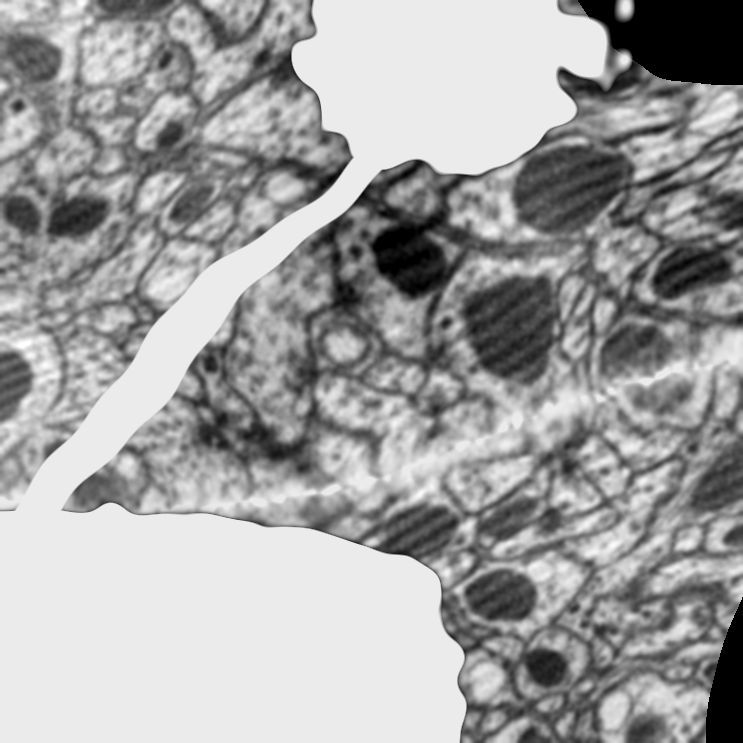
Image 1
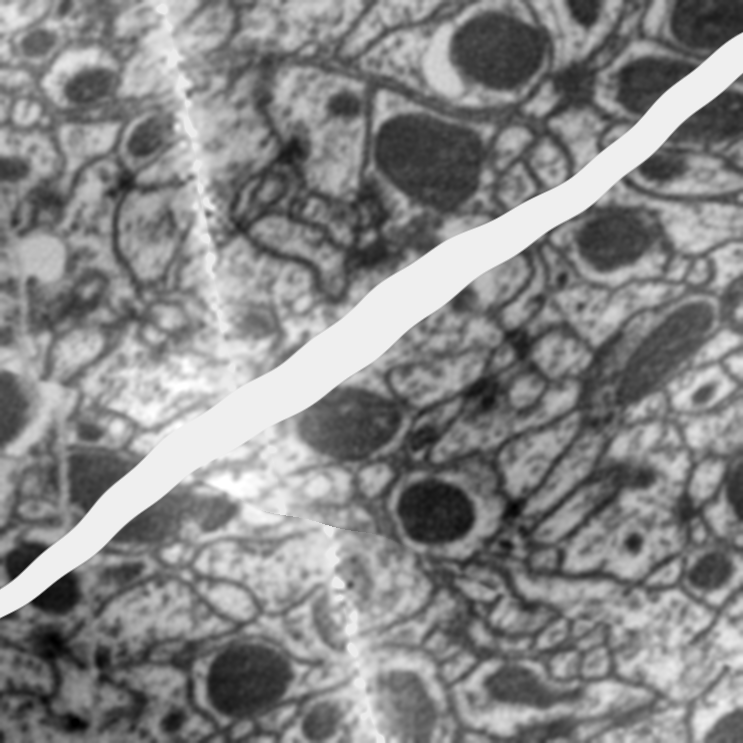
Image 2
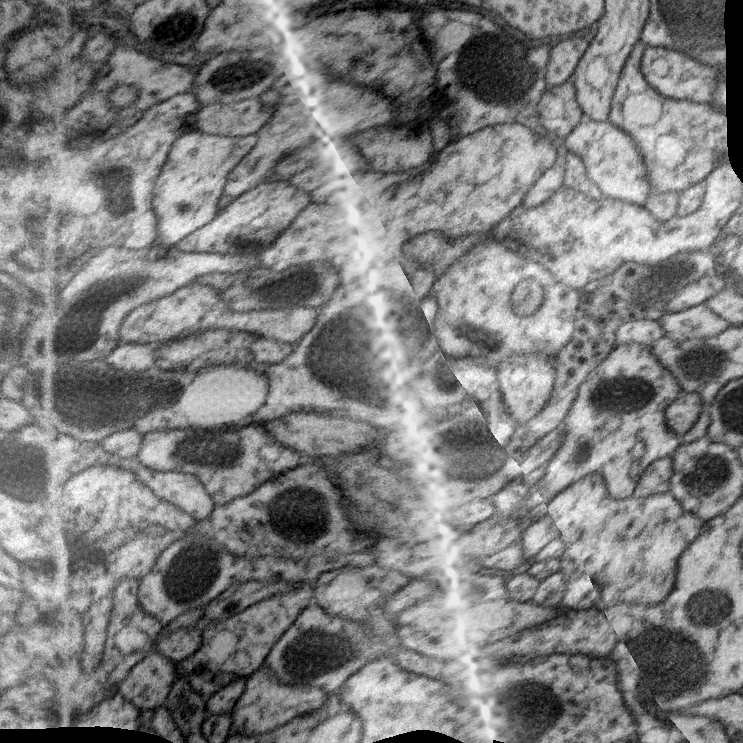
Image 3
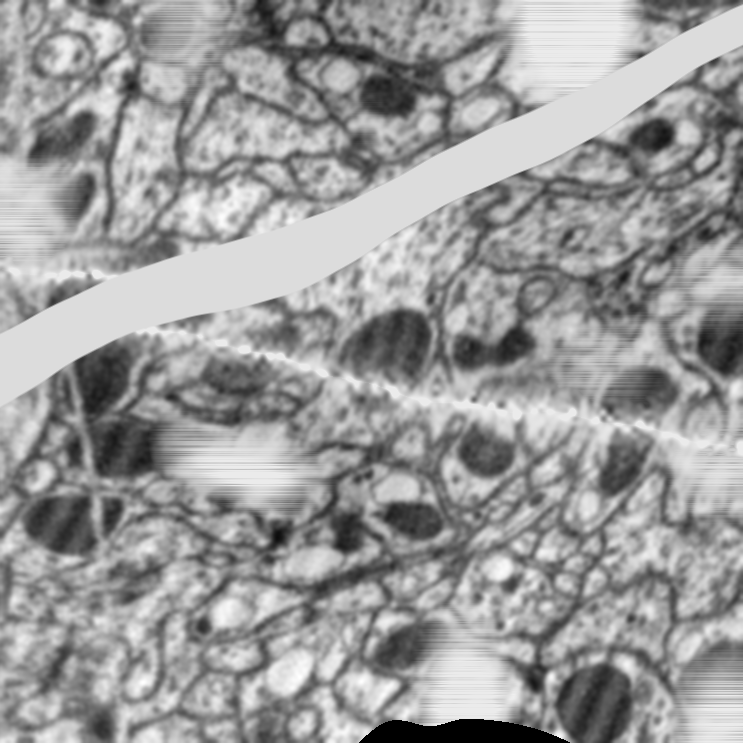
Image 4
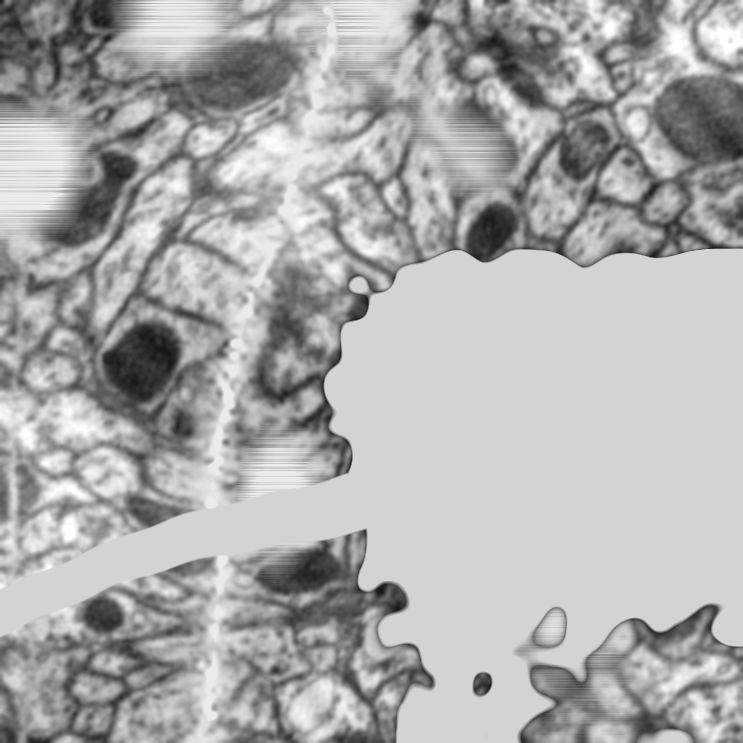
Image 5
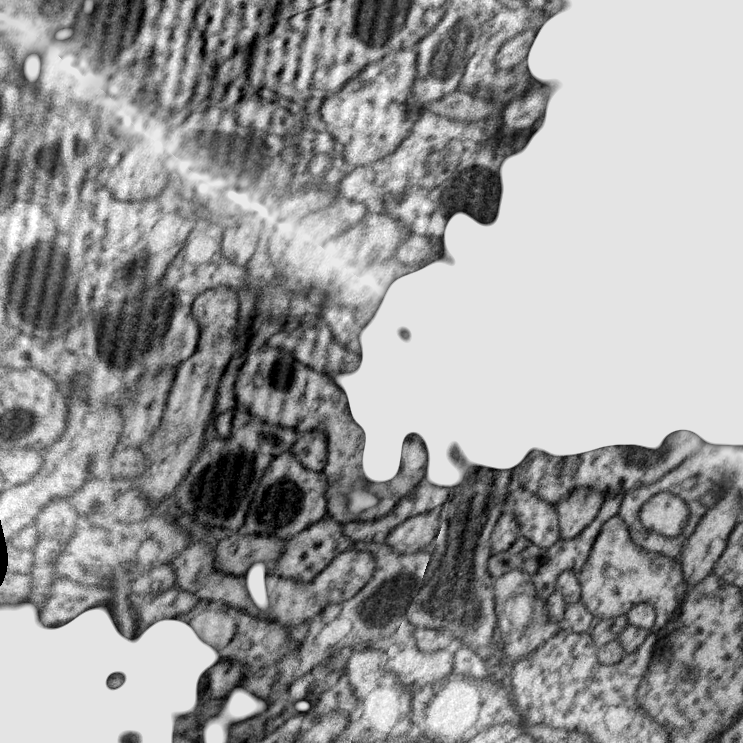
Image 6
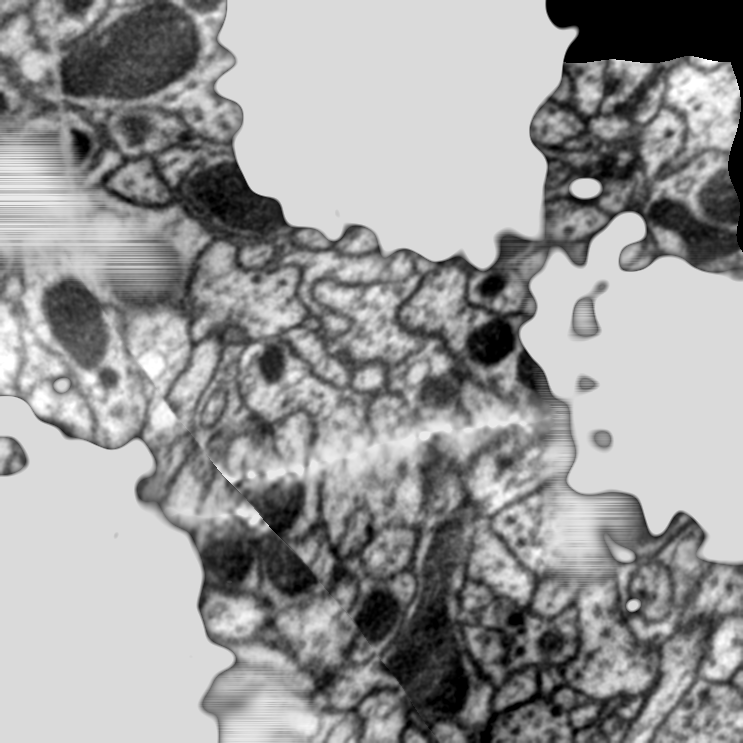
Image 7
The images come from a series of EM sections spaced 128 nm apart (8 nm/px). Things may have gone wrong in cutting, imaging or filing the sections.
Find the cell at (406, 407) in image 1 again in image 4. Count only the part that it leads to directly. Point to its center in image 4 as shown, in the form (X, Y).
(281, 176)

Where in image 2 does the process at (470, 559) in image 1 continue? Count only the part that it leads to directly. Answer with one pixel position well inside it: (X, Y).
(374, 481)

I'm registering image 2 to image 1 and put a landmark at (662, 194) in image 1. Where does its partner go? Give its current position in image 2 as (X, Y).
(598, 63)

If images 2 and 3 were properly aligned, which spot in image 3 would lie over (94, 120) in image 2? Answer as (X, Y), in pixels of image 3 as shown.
(180, 56)

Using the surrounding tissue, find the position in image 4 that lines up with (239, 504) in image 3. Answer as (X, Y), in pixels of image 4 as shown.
(301, 533)

